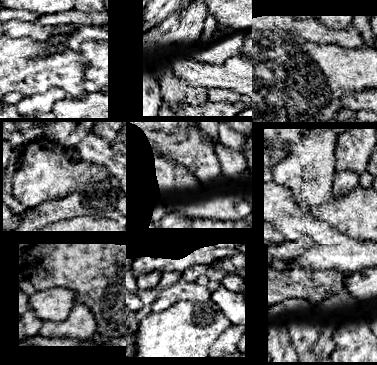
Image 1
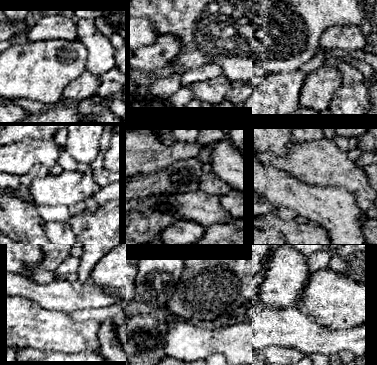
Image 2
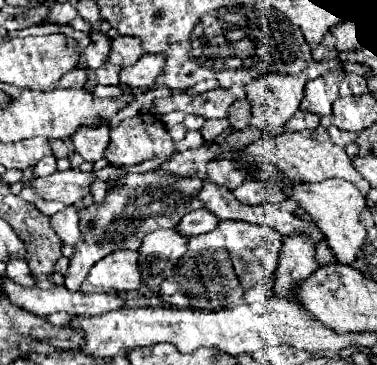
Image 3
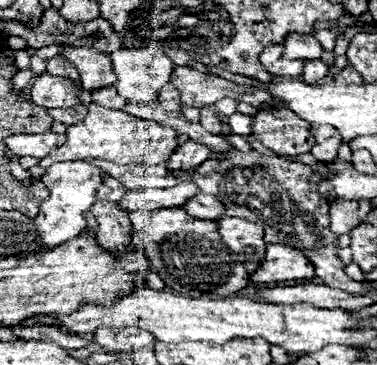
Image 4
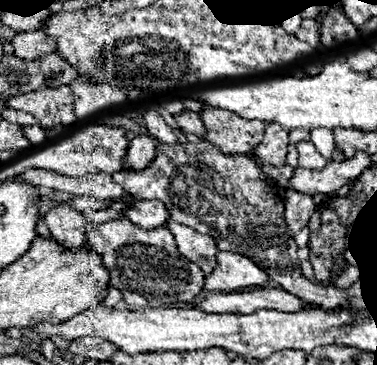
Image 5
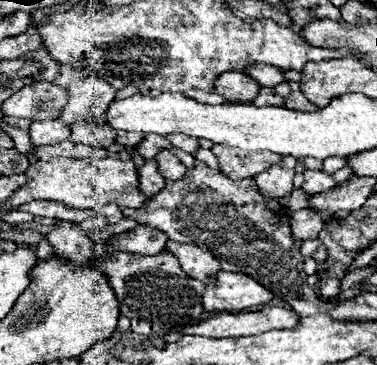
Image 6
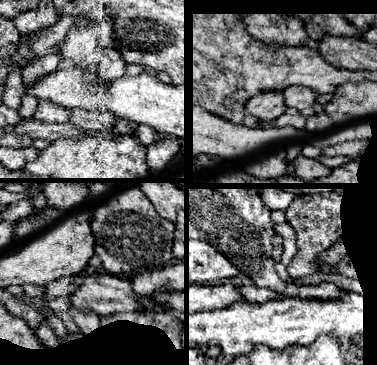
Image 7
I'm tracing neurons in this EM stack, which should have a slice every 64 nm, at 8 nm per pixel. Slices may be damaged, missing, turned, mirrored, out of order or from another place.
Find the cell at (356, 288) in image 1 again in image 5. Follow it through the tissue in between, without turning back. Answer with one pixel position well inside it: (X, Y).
(148, 215)

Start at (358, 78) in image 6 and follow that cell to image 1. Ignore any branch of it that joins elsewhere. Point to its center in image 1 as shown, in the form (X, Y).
(181, 337)

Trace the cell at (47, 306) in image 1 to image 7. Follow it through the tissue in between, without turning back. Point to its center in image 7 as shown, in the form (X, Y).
(296, 97)

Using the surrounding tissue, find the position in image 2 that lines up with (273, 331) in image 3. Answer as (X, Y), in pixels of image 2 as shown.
(260, 332)

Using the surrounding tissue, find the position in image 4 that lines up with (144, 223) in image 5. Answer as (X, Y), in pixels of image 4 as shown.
(193, 213)

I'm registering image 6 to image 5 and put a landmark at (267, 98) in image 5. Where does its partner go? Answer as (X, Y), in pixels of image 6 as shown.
(272, 129)

